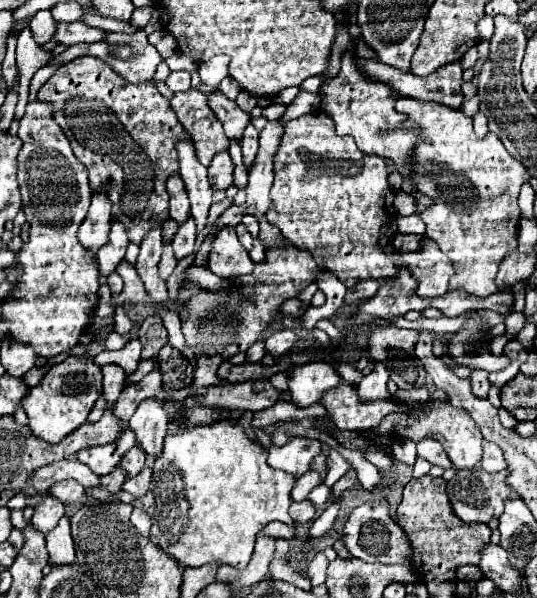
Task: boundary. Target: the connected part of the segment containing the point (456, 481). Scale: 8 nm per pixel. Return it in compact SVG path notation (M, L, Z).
M465 469L465 471L457 471L455 477L447 483L447 493L453 505L455 515L463 521L463 523L489 523L491 519L499 519L503 513L503 505L507 499L513 497L521 497L515 489L511 489L511 485L507 485L505 477L509 475L509 471L499 471L499 473L485 473L483 469Z

